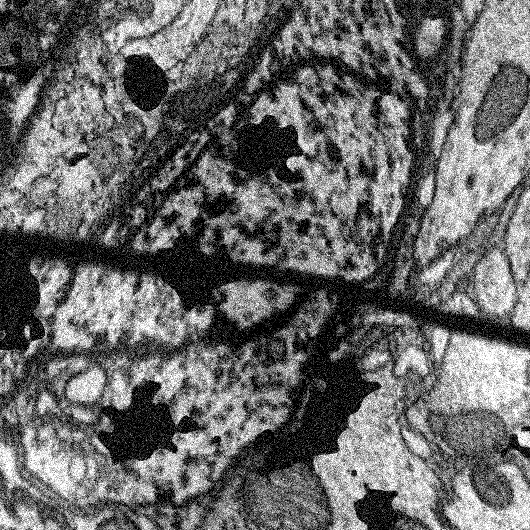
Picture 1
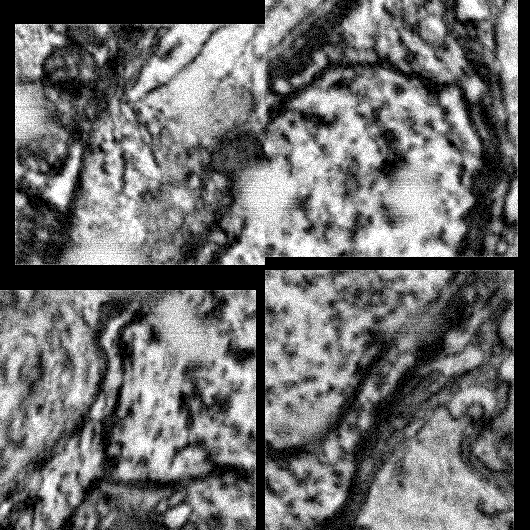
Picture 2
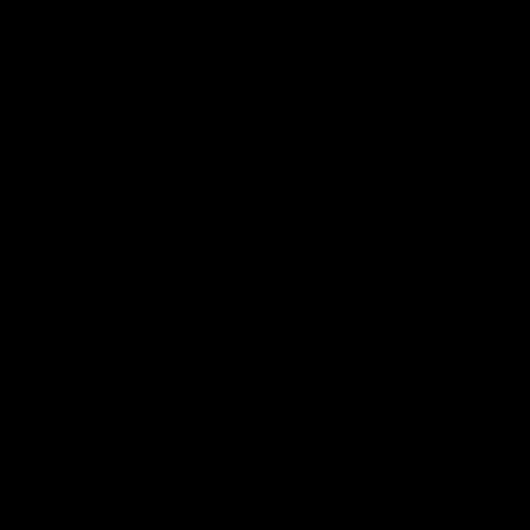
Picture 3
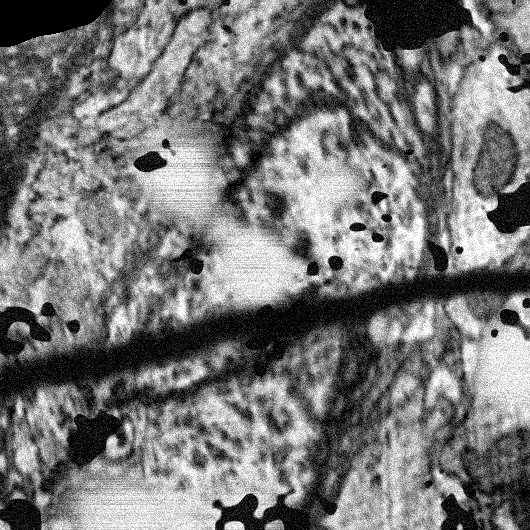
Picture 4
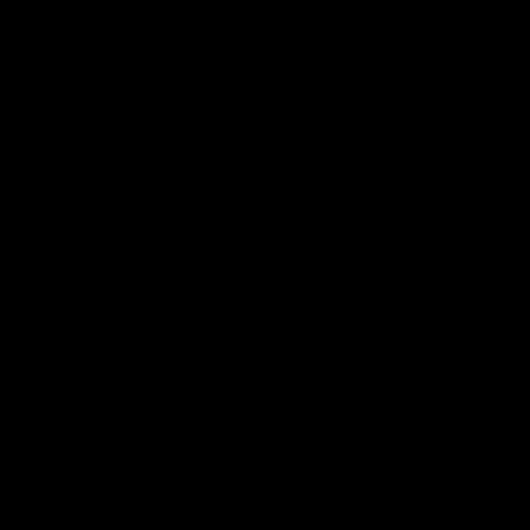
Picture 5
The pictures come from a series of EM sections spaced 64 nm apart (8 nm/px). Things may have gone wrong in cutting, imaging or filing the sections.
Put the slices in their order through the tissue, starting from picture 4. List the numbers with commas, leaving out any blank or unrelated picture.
4, 1, 2

